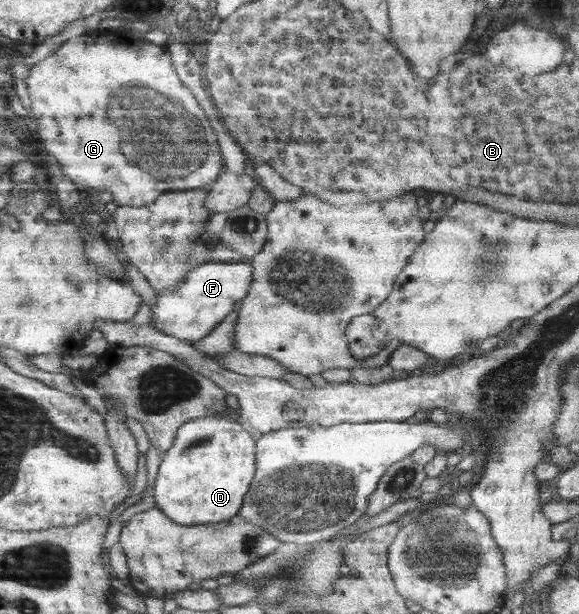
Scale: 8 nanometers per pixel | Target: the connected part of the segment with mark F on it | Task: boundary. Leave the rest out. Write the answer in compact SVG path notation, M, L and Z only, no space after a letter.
M251 261L247 263L221 263L210 262L193 269L187 280L177 290L165 290L156 292L158 300L154 310L154 320L151 328L159 332L167 333L177 338L190 341L203 340L209 336L234 310L239 302L248 297L251 287L254 284L254 266Z

